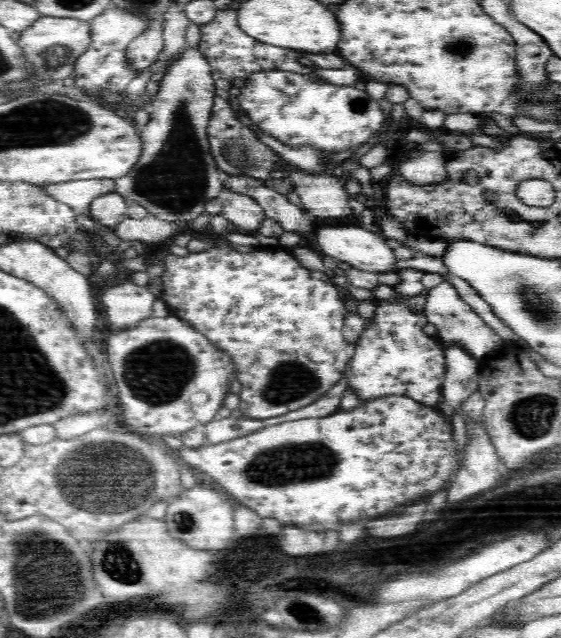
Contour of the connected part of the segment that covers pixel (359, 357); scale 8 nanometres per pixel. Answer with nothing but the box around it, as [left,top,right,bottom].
[346,301,446,407]

